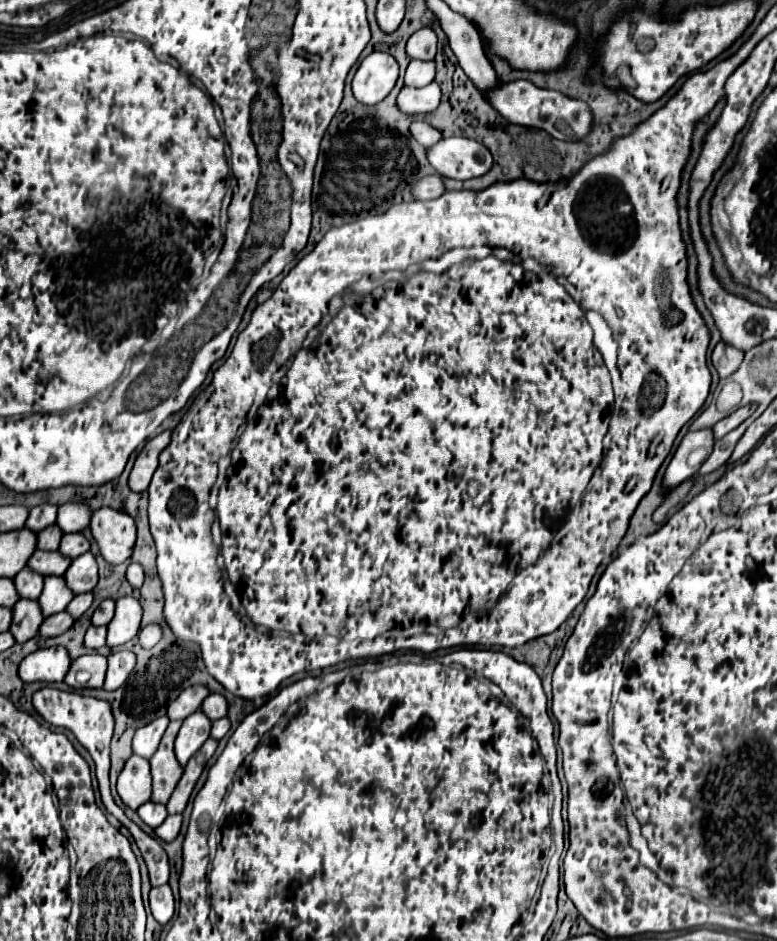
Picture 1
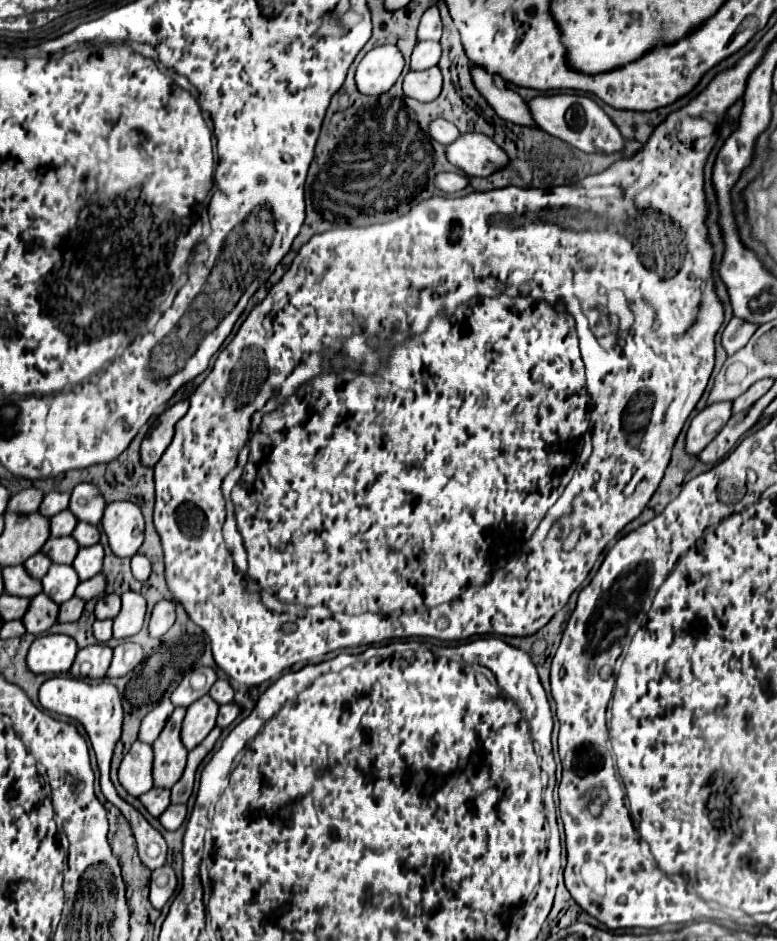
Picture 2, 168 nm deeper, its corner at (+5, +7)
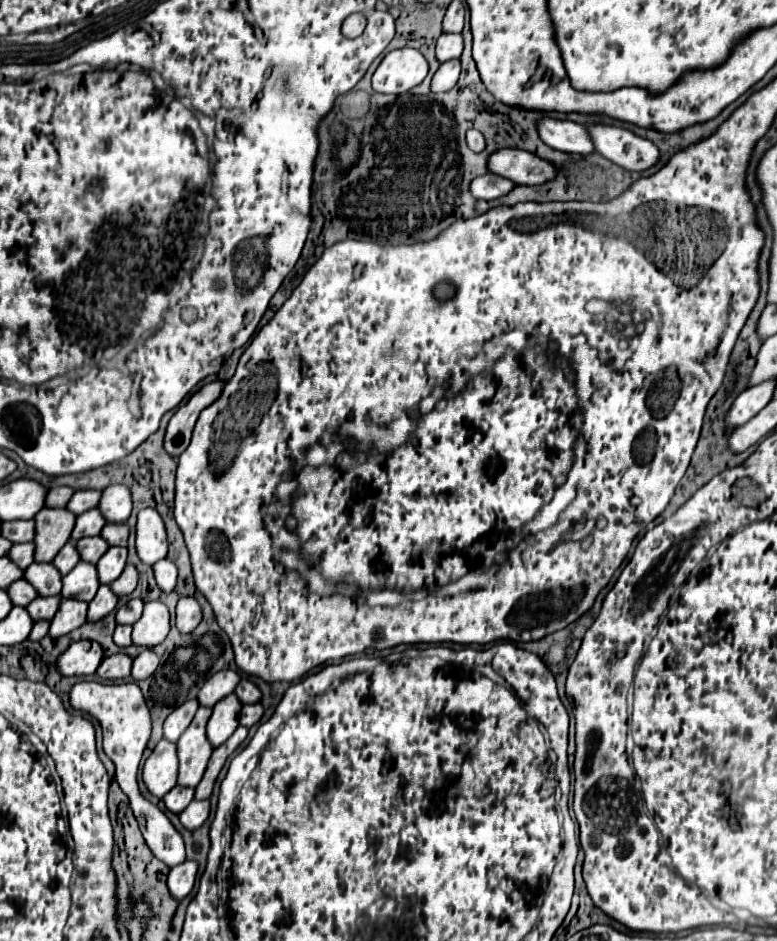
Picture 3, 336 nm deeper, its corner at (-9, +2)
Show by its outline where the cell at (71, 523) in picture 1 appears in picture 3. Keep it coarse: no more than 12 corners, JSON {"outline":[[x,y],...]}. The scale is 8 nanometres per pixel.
{"outline":[[110,485],[98,509],[112,523],[132,513],[130,489]]}

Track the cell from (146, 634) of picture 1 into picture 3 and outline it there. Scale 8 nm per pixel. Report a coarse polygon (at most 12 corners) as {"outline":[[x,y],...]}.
{"outline":[[182,597],[176,607],[176,627],[190,633],[202,621],[194,597]]}

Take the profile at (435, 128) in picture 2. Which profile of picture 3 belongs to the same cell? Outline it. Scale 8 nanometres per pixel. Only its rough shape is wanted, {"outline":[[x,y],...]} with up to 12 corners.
{"outline":[[470,129],[466,141],[474,153],[486,149],[486,139],[480,131]]}

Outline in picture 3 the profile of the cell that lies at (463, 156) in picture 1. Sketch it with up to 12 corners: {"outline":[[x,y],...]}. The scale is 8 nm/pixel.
{"outline":[[520,149],[490,157],[490,173],[516,185],[556,177],[554,163]]}

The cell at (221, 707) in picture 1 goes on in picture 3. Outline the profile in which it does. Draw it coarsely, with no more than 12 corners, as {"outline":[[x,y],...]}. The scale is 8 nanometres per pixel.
{"outline":[[242,679],[234,693],[242,703],[258,703],[262,697],[252,681]]}

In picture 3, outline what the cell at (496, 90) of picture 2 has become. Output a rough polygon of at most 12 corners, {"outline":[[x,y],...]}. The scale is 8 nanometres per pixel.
{"outline":[[546,117],[542,141],[556,151],[594,153],[586,127]]}

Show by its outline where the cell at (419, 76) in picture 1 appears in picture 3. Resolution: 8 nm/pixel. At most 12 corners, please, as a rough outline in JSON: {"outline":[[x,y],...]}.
{"outline":[[442,33],[436,43],[440,63],[462,55],[462,35]]}

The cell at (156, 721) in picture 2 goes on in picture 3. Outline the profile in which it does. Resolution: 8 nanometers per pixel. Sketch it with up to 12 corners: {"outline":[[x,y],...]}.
{"outline":[[196,699],[186,701],[168,715],[164,737],[180,735],[192,723],[198,707]]}

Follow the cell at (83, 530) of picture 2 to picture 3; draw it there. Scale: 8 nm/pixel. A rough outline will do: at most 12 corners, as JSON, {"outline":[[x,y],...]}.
{"outline":[[108,523],[100,533],[110,545],[128,545],[128,523]]}

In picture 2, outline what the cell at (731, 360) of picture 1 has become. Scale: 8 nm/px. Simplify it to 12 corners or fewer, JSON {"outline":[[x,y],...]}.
{"outline":[[732,318],[722,332],[728,356],[750,340],[758,326]]}

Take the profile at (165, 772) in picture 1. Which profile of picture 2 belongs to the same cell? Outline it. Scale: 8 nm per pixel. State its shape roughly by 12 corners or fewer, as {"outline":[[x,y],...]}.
{"outline":[[186,708],[168,718],[154,748],[156,788],[172,788],[184,772],[180,724]]}

